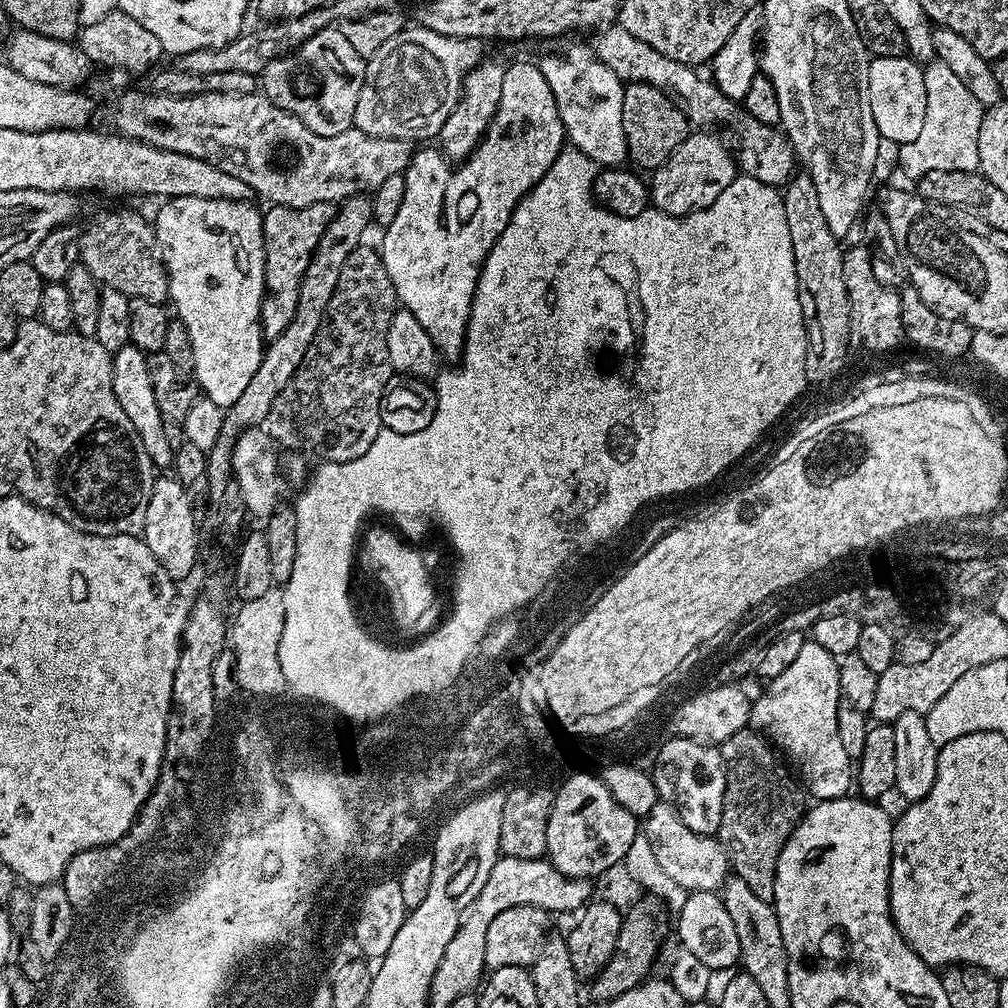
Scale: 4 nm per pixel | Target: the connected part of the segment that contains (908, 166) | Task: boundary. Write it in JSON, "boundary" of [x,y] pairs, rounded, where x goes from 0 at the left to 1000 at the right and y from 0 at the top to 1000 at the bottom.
{"boundary":[[[927,60],[917,67],[919,116],[914,132],[904,142],[892,144],[891,161],[896,173],[908,181],[923,169],[967,170],[970,166],[969,137],[976,105],[937,63]]]}

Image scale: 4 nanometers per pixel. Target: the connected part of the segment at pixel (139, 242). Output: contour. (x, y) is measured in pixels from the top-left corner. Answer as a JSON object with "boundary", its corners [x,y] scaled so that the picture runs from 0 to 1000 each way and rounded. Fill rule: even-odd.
{"boundary":[[[115,206],[112,210],[99,210],[87,223],[82,223],[79,231],[79,261],[89,268],[95,281],[117,288],[129,296],[149,296],[149,300],[163,302],[167,298],[167,270],[163,259],[157,253],[155,231],[152,223],[139,210],[127,206]]]}

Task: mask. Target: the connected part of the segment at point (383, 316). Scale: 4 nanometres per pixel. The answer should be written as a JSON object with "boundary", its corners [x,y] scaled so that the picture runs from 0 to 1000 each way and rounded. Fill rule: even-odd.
{"boundary":[[[365,240],[357,241],[349,251],[343,252],[335,284],[331,284],[331,296],[327,296],[319,323],[308,347],[304,347],[300,363],[296,363],[292,375],[288,375],[276,395],[272,395],[268,411],[264,411],[261,424],[271,441],[306,454],[314,452],[314,457],[327,460],[347,458],[363,450],[367,438],[371,438],[379,427],[377,400],[386,384],[385,376],[391,373],[387,351],[383,347],[383,331],[387,327],[387,315],[394,308],[393,289],[387,280],[387,272],[383,272],[376,249],[370,243],[368,246]]]}

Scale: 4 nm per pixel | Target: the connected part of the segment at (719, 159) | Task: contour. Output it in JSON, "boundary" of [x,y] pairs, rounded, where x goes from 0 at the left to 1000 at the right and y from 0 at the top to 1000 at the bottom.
{"boundary":[[[687,129],[683,136],[676,141],[646,172],[645,178],[645,202],[654,210],[666,214],[680,214],[690,210],[694,206],[704,204],[724,181],[728,181],[732,174],[732,164],[727,152],[709,135],[706,129]]]}

